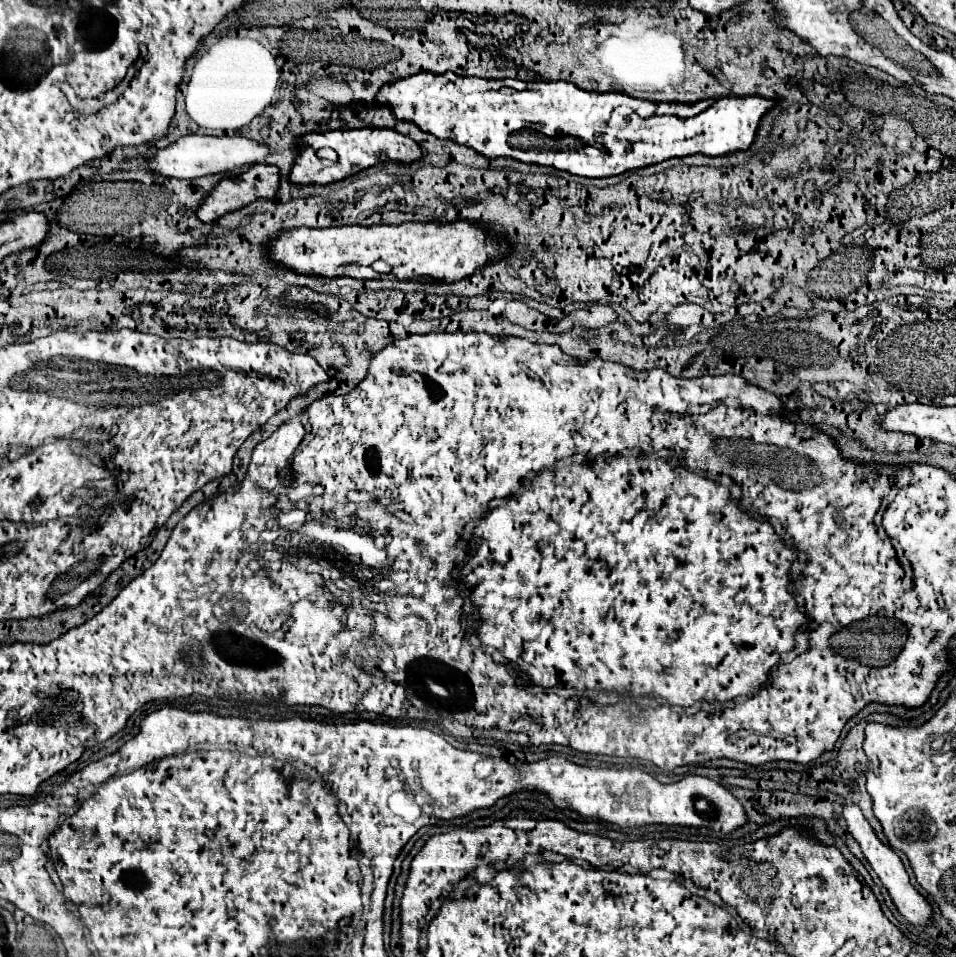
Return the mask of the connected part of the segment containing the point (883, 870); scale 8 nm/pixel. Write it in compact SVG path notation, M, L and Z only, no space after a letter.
M845 804L845 806L843 806L843 816L845 816L845 820L847 820L849 834L859 842L859 846L861 846L867 862L871 864L871 868L875 870L875 874L879 876L881 884L889 890L889 894L891 894L897 910L899 910L911 924L927 924L929 918L931 918L931 906L929 906L927 900L911 886L909 876L907 876L907 872L905 872L905 866L903 866L903 862L901 862L901 858L895 854L895 850L889 848L887 844L883 844L883 842L877 838L875 830L871 828L871 824L867 822L867 818L863 816L863 812L861 812L861 808L859 808L857 804Z

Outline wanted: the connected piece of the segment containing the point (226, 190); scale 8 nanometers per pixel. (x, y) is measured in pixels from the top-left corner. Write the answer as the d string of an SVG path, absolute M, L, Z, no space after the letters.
M269 164L251 166L237 180L221 180L197 210L201 222L215 222L221 216L241 210L257 200L273 200L279 190L279 168Z

